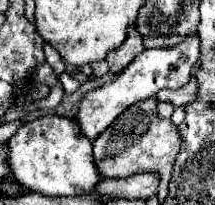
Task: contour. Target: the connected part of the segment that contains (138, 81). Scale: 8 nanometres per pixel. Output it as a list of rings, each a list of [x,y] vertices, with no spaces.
[[[189,37],[181,45],[171,47],[171,49],[145,49],[131,61],[131,65],[127,65],[125,71],[115,75],[105,85],[85,93],[85,97],[79,103],[77,117],[75,117],[81,129],[81,135],[85,135],[89,141],[95,141],[97,135],[103,133],[133,103],[147,99],[167,87],[169,89],[183,87],[185,83],[189,83],[191,69],[197,61],[199,61],[199,37]]]

